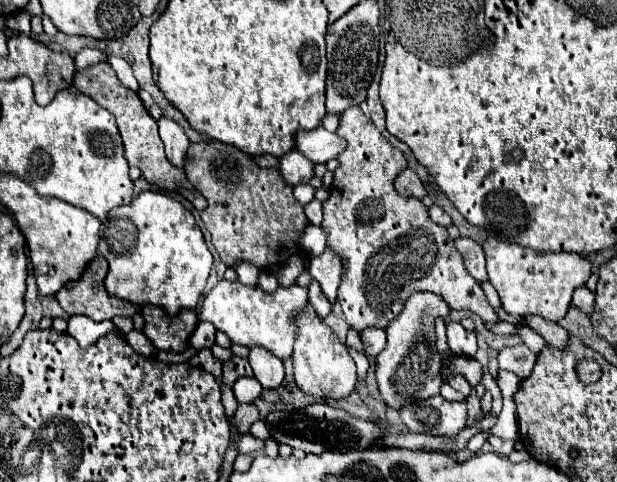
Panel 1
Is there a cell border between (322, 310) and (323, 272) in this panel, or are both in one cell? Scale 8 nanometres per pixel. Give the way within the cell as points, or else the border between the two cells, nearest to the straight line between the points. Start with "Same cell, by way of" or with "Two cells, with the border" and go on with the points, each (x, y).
Two cells, with the border (314, 279), (316, 279), (319, 282), (322, 292), (330, 299), (330, 302), (333, 303)

